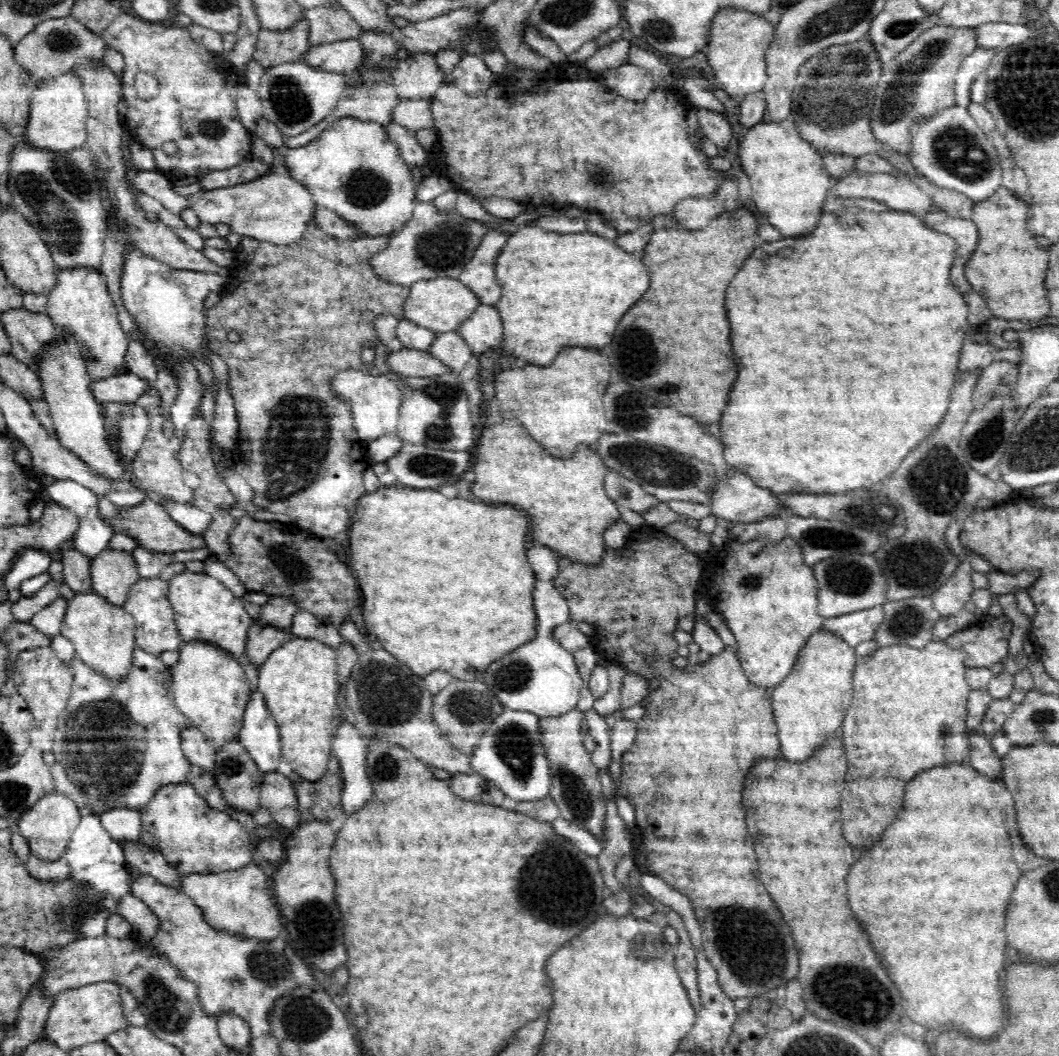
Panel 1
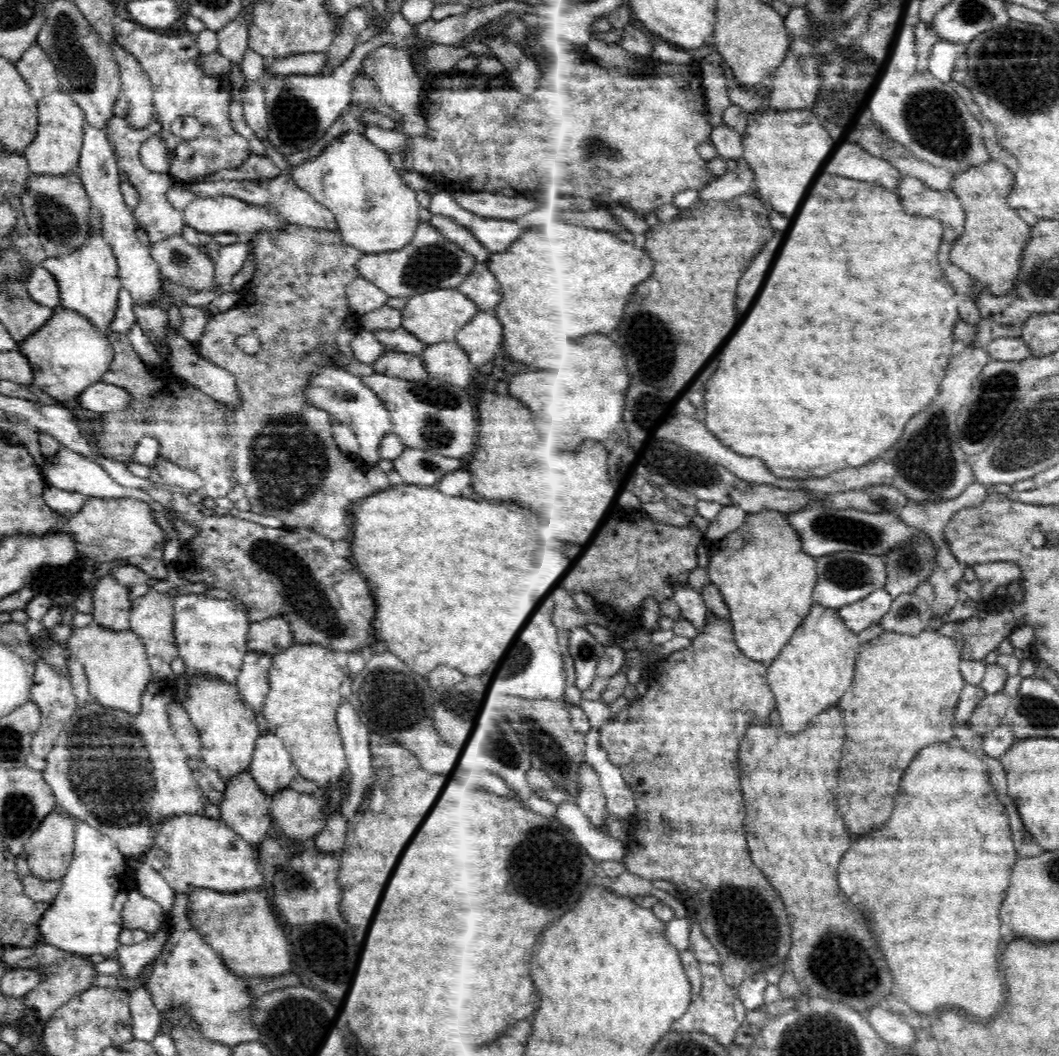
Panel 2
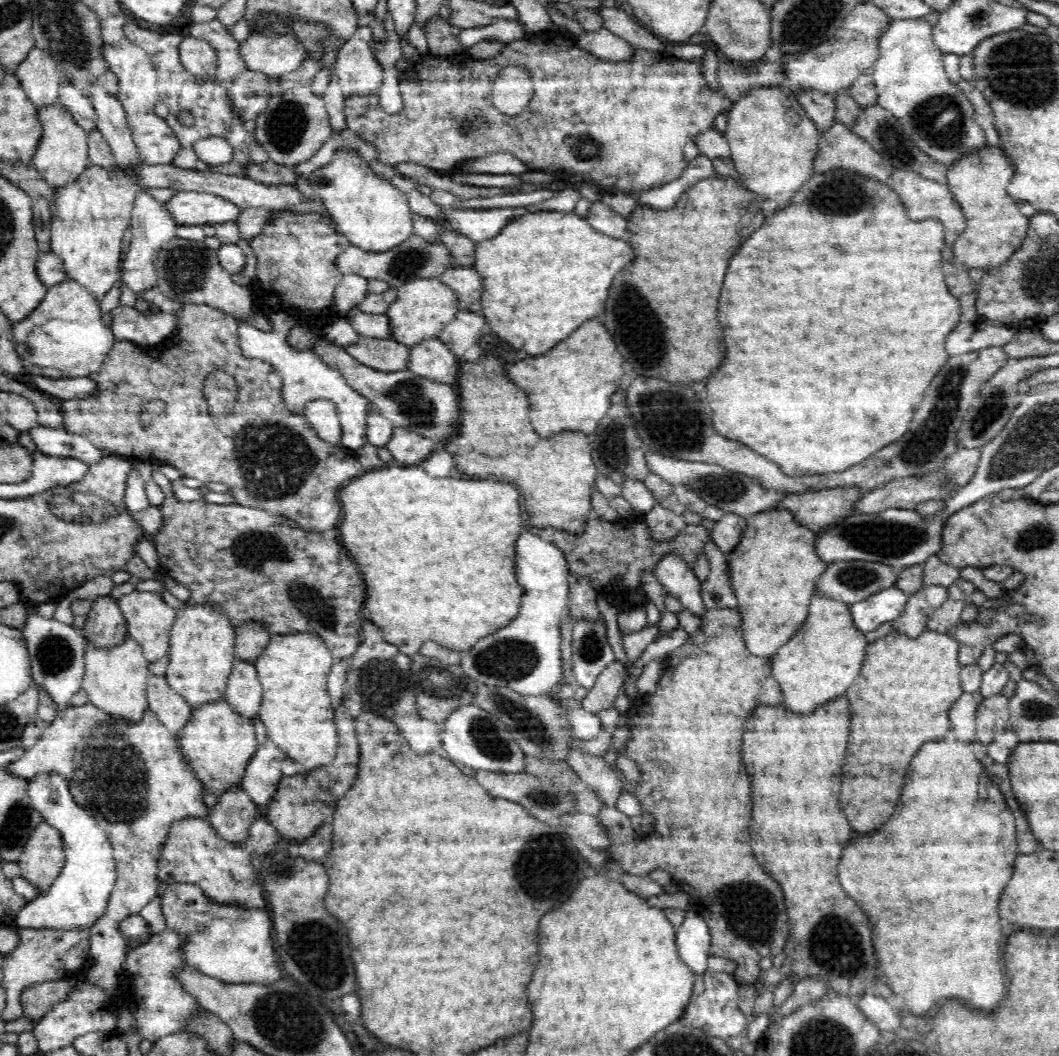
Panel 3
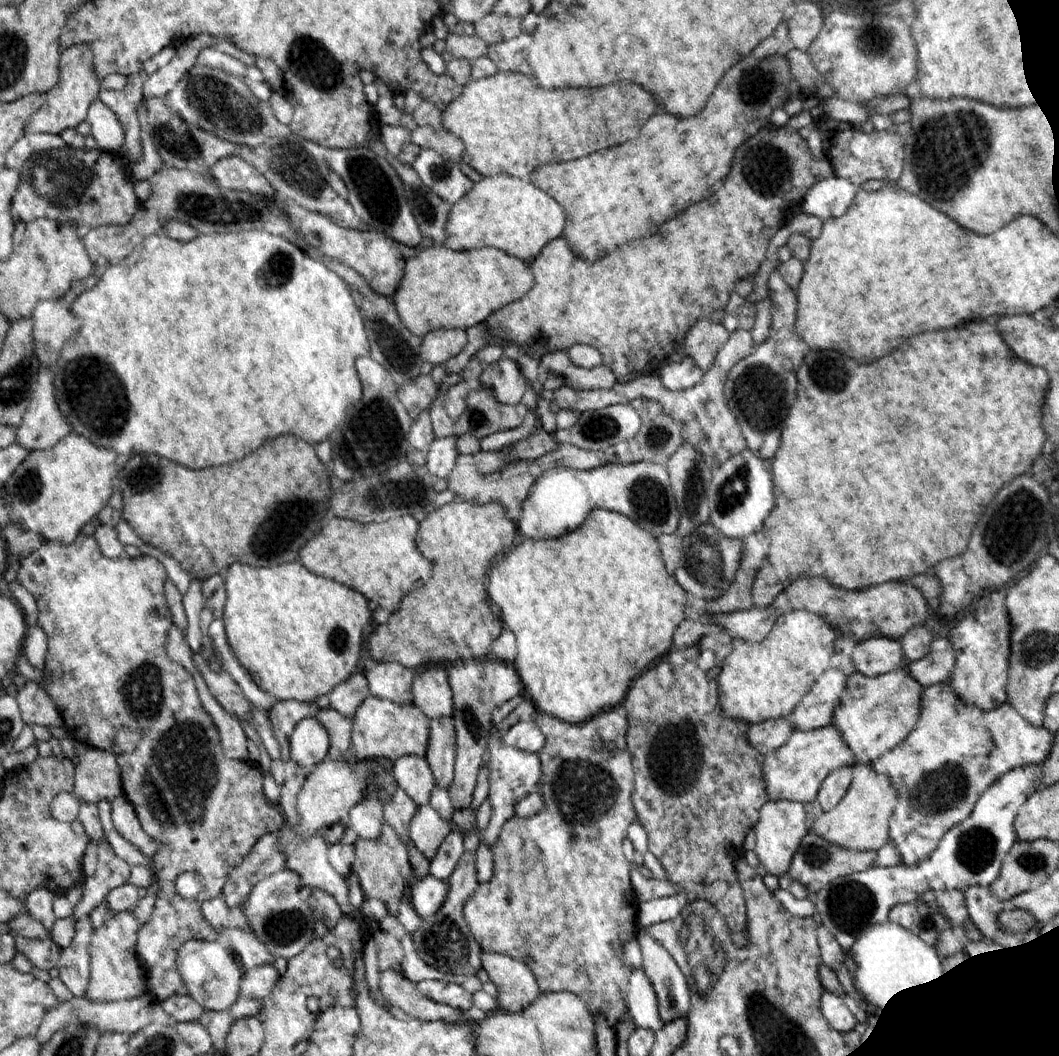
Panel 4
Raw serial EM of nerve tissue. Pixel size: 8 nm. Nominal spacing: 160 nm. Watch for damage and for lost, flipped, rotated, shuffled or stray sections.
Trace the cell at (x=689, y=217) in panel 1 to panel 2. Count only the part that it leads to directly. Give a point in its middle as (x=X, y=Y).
(x=739, y=180)

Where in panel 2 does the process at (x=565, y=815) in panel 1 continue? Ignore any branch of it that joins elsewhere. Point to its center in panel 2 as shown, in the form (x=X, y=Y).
(x=545, y=729)

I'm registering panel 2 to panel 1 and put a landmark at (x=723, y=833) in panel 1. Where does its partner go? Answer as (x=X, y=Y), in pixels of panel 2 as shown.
(x=719, y=826)

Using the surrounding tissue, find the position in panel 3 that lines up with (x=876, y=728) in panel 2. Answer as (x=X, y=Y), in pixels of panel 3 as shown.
(x=879, y=735)

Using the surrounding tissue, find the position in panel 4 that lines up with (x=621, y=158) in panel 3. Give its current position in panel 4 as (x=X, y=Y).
(x=156, y=604)

